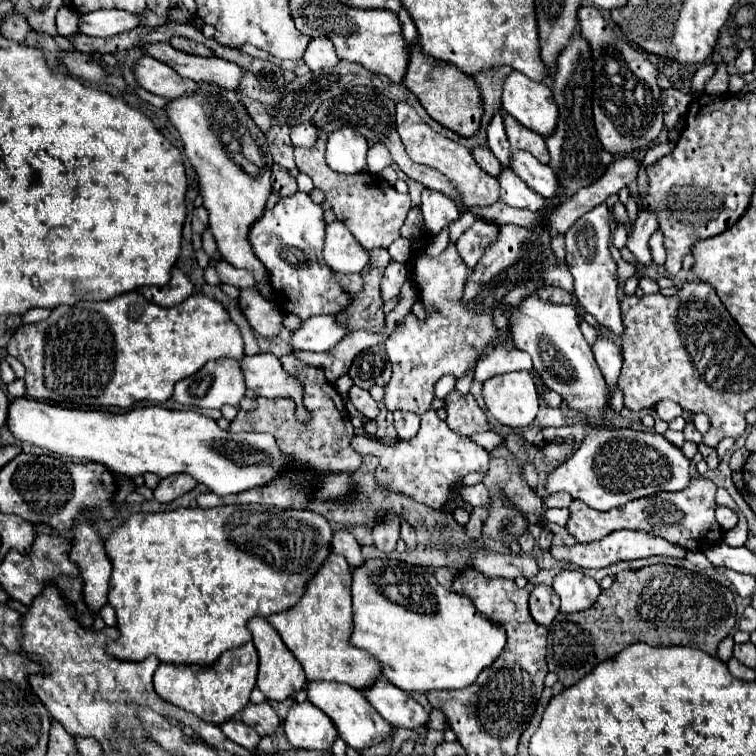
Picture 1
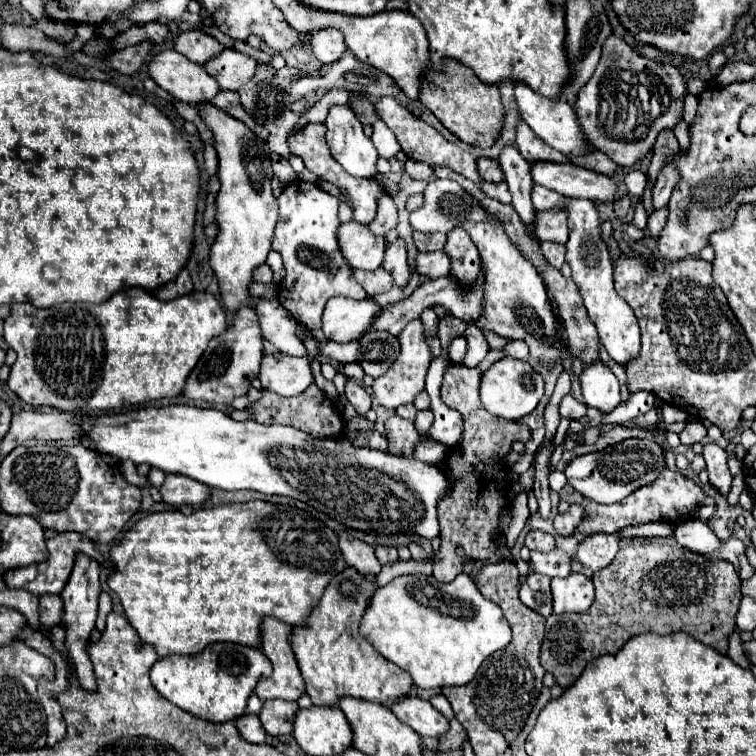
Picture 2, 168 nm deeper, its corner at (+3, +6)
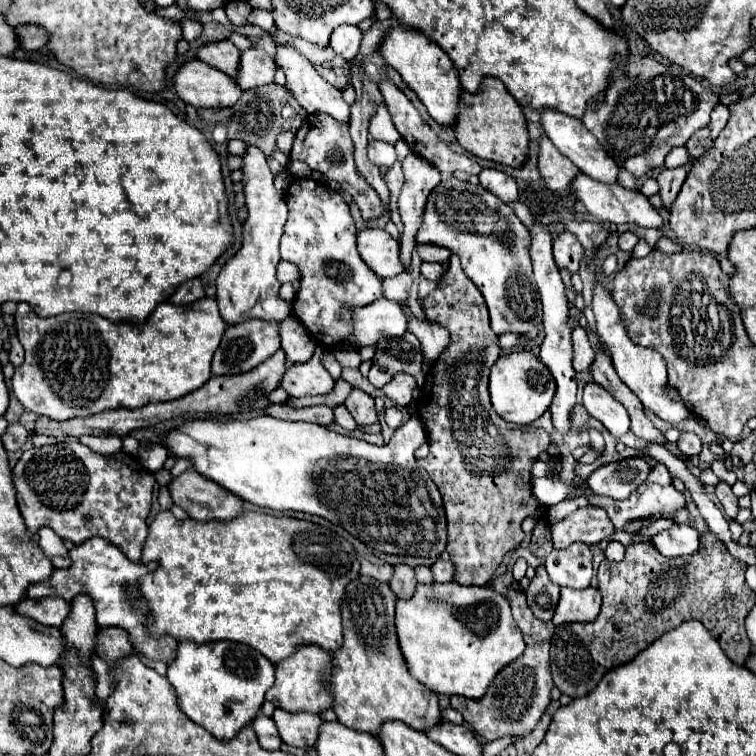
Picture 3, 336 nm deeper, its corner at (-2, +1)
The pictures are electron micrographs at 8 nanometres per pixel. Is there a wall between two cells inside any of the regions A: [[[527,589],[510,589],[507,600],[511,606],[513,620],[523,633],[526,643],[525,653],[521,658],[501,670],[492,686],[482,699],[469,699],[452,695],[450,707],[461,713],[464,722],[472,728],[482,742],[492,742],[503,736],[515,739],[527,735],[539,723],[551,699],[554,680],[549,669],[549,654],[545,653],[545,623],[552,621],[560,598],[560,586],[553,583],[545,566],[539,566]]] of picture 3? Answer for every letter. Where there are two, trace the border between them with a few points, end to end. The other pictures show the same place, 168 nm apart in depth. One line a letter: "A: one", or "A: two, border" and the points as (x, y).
A: two, border (524, 591), (525, 600), (530, 610), (542, 621)

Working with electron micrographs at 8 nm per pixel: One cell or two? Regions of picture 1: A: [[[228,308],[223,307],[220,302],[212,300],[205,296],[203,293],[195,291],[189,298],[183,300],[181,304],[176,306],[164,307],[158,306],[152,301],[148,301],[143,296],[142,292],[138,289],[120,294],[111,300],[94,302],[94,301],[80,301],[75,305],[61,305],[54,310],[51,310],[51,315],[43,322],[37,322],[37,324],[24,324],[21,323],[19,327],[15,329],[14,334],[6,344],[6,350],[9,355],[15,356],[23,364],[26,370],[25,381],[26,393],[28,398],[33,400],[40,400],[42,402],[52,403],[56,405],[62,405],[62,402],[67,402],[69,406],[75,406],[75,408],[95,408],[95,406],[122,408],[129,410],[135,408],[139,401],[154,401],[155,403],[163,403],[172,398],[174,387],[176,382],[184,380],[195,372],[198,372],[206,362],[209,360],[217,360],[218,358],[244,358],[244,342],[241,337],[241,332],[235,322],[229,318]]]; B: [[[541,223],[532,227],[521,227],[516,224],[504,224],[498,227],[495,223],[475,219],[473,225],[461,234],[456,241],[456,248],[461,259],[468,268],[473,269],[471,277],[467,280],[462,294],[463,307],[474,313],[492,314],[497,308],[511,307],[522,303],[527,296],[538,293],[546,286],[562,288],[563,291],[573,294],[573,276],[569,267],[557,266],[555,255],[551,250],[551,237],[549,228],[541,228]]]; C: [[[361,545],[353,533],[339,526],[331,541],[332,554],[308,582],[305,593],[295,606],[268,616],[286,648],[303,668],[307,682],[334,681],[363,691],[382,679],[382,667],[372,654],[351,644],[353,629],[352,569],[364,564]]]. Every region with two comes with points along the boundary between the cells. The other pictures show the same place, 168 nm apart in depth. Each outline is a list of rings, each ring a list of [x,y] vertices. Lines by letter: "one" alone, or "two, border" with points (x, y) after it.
A: one
B: two, border (499, 227), (496, 238), (483, 251), (482, 256), (473, 268)
C: two, border (332, 553), (342, 555), (352, 568)

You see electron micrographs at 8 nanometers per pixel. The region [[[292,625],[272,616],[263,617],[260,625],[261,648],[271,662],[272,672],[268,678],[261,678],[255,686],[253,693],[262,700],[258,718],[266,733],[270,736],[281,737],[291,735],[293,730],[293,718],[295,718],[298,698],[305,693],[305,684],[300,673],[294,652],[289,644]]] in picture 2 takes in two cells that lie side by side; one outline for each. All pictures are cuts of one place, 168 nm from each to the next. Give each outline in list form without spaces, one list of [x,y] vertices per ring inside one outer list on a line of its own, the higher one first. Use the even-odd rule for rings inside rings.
[[[272,616],[263,617],[260,625],[261,648],[271,662],[272,672],[268,678],[261,678],[255,686],[253,693],[260,700],[279,699],[284,701],[298,701],[298,698],[305,693],[305,684],[300,673],[294,652],[289,644],[292,625]]]
[[[263,700],[257,716],[268,735],[281,737],[291,735],[297,709],[297,701]]]

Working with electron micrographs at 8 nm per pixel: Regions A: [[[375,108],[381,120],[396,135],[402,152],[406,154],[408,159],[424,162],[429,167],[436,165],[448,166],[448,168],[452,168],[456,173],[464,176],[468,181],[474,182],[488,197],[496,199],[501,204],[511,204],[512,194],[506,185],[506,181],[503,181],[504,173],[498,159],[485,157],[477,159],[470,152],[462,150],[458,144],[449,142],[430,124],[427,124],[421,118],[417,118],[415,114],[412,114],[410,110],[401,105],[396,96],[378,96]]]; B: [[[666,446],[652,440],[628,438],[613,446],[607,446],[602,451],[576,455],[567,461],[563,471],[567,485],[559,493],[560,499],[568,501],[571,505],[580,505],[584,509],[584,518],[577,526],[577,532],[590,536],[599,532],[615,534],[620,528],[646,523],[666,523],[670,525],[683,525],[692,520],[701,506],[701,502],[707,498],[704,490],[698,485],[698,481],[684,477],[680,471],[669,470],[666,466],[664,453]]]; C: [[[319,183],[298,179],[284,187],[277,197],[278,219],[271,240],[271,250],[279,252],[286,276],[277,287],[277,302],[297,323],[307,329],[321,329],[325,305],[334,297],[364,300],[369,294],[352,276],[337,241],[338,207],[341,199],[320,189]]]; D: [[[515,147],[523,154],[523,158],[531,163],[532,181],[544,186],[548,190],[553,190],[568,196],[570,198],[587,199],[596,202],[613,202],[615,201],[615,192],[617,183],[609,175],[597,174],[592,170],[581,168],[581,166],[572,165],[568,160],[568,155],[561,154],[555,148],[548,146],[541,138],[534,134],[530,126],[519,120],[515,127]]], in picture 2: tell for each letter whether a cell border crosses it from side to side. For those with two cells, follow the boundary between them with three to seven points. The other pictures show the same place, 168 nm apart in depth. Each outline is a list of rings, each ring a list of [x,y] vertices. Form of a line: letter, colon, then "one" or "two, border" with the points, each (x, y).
A: two, border (477, 159), (477, 172), (484, 179), (502, 181)
B: two, border (666, 468), (650, 483), (634, 489), (620, 501), (608, 504), (590, 500), (567, 485)
C: one
D: two, border (568, 161), (534, 160), (530, 162)

